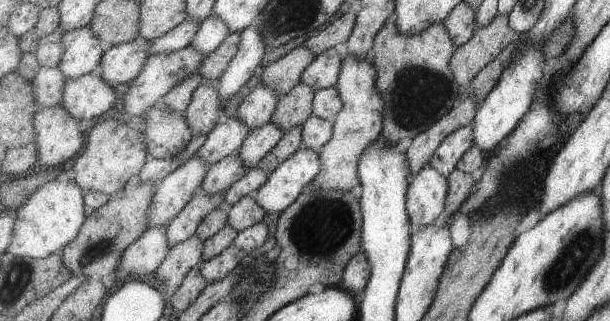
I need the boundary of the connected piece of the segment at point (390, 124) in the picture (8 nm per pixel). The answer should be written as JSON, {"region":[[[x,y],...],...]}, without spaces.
{"region":[[[394,18],[388,19],[385,27],[376,35],[372,62],[379,72],[378,86],[387,102],[382,140],[384,143],[397,145],[402,140],[413,139],[434,126],[458,104],[462,92],[451,66],[457,46],[445,22],[433,24],[420,34],[407,35],[393,25],[393,20]]]}

